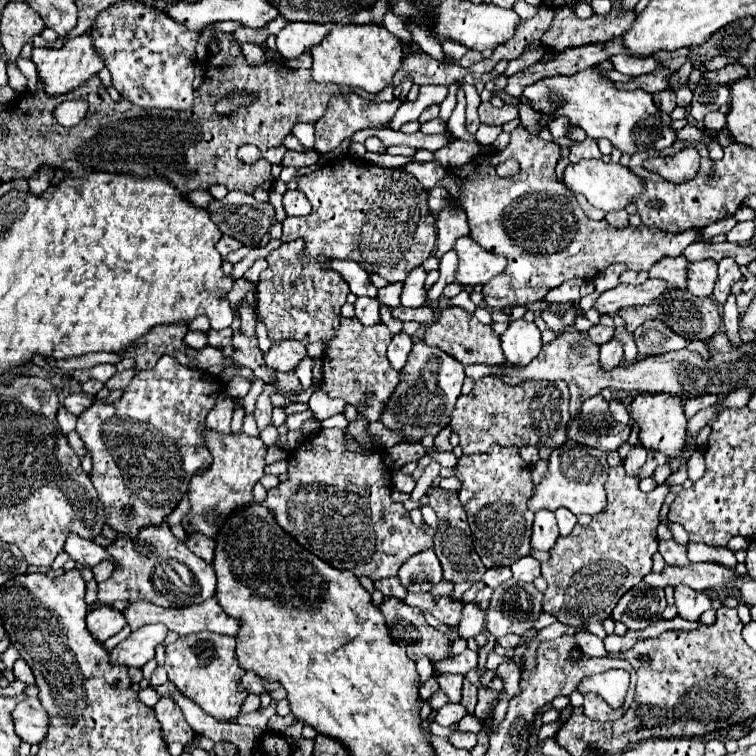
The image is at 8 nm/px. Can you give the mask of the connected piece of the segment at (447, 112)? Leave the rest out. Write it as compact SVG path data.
M451 84L449 86L449 94L447 94L447 98L441 102L441 112L439 112L439 118L443 120L443 122L447 122L449 120L449 116L451 116L451 112L453 112L453 108L455 108L455 92L459 90L459 86L457 84Z

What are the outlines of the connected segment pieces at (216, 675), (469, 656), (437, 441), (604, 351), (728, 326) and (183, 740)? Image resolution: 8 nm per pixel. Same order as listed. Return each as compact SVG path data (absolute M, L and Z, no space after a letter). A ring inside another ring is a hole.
M209 632L177 638L167 644L163 666L169 680L209 716L219 722L237 720L241 714L241 704L247 698L247 690L239 686L245 670L237 662L235 640L229 640L229 636L209 636Z
M463 650L461 654L449 654L447 658L439 660L439 662L433 662L433 670L437 674L467 674L469 670L473 670L477 664L477 654L473 650Z
M451 427L443 429L434 439L434 447L438 452L452 451L453 447L449 442L449 437L452 434Z
M617 338L601 344L601 364L603 368L615 368L623 362L623 344Z
M731 293L723 305L723 325L725 333L734 347L740 345L741 338L739 335L739 311L736 304L736 298Z
M163 696L153 710L161 722L161 734L167 744L179 742L185 746L195 736L194 731L187 726L181 708L169 696Z

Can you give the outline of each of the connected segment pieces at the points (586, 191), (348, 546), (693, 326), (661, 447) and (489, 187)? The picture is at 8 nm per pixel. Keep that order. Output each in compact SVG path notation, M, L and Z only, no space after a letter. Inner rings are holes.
M581 160L577 164L569 164L565 168L565 176L563 176L563 184L573 192L573 194L583 194L591 206L601 208L605 212L611 210L623 210L637 192L641 192L643 184L641 178L635 178L629 168L609 162L605 164L603 160Z
M358 412L357 441L365 448L360 452L351 452L347 448L345 434L339 428L323 428L311 440L301 442L287 458L289 478L267 492L265 506L273 512L277 524L311 554L319 556L323 562L331 564L337 570L349 570L359 578L367 576L377 582L397 576L401 564L409 556L433 548L433 536L415 528L403 504L391 500L391 468L385 466L379 452L373 452L375 446L365 430L368 424L367 418Z
M671 290L661 300L657 298L657 300L653 300L647 306L623 308L623 312L617 312L617 314L627 322L627 328L631 332L635 328L639 328L647 320L661 320L661 322L665 322L665 326L669 330L673 330L675 334L683 336L687 342L691 342L691 340L709 340L721 328L721 314L719 314L717 302L713 298L697 298L689 290Z
M639 394L631 402L631 416L633 416L633 422L637 422L641 428L639 442L643 444L643 448L661 452L667 456L667 460L681 456L681 452L685 448L685 440L687 440L687 418L683 414L681 400L677 400L675 396L661 396L661 394L641 396Z
M515 128L509 146L503 152L489 152L469 164L449 168L439 182L439 186L465 210L471 238L485 250L509 260L509 266L483 286L485 304L491 310L527 306L565 281L593 279L614 263L625 264L635 272L649 270L665 256L681 256L683 250L697 240L697 230L681 234L663 232L655 226L625 226L621 232L605 230L605 220L589 220L575 196L557 180L555 164L559 158L561 154L555 142ZM505 154L519 162L519 172L509 178L501 178L495 172L497 156Z

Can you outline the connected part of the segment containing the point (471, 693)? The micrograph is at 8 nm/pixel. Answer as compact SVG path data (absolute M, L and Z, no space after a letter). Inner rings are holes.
M463 682L463 698L461 698L461 704L467 708L469 714L473 714L475 710L475 704L477 704L477 688L471 684L471 682Z

